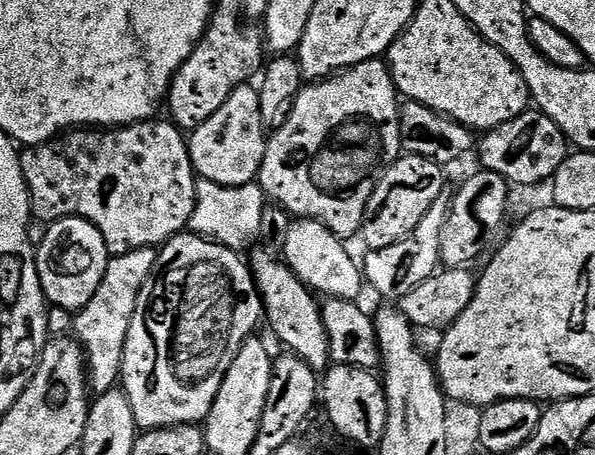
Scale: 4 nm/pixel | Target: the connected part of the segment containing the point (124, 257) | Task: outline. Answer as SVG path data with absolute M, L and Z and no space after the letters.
M134 247L114 254L91 301L75 315L75 335L81 340L87 360L87 383L97 395L114 390L121 378L121 362L125 356L127 329L139 301L139 293L153 272L157 251L151 247Z

